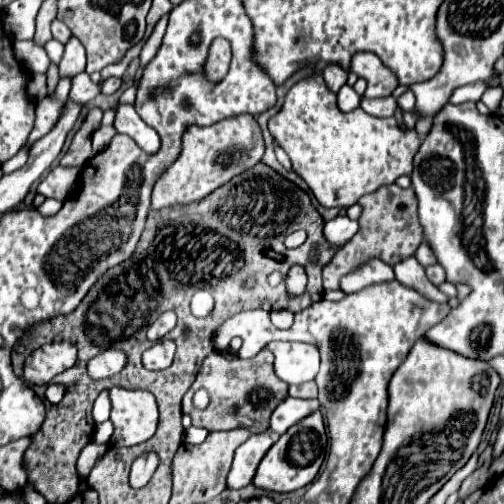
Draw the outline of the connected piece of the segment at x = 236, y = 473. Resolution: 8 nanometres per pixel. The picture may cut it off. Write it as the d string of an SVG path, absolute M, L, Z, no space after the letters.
M264 432L264 434L252 434L244 444L238 446L238 450L234 454L232 470L226 480L230 490L240 490L240 488L246 488L248 484L252 484L256 468L272 444L274 442L272 442L270 434Z

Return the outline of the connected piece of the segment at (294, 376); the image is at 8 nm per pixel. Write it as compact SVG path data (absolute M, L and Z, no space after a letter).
M270 342L266 346L276 356L276 376L288 384L304 384L316 378L320 352L314 344Z

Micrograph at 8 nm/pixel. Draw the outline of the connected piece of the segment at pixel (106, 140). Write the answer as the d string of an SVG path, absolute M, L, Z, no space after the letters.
M114 126L98 128L98 130L94 132L94 152L96 152L96 154L98 154L98 152L102 152L102 150L110 144L110 140L114 138L114 134L116 134Z

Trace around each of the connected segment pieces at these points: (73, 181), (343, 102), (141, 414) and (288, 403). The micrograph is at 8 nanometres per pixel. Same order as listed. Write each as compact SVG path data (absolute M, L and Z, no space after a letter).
M56 166L50 170L50 174L38 184L38 192L44 194L46 198L56 198L60 202L68 200L72 192L76 190L78 178L80 178L82 168L80 166Z
M344 84L340 90L338 90L338 106L340 106L340 110L344 112L350 112L350 110L354 110L354 108L358 108L360 106L360 96L354 92L354 88L352 86L348 86L348 84Z
M114 386L108 390L110 402L112 402L112 414L110 420L114 422L114 434L110 444L112 446L134 446L140 442L146 442L154 432L158 424L158 406L154 395L145 390L124 390Z
M286 398L272 414L270 418L270 432L284 434L290 426L298 424L312 412L320 410L320 402L314 400L302 400L302 398Z

